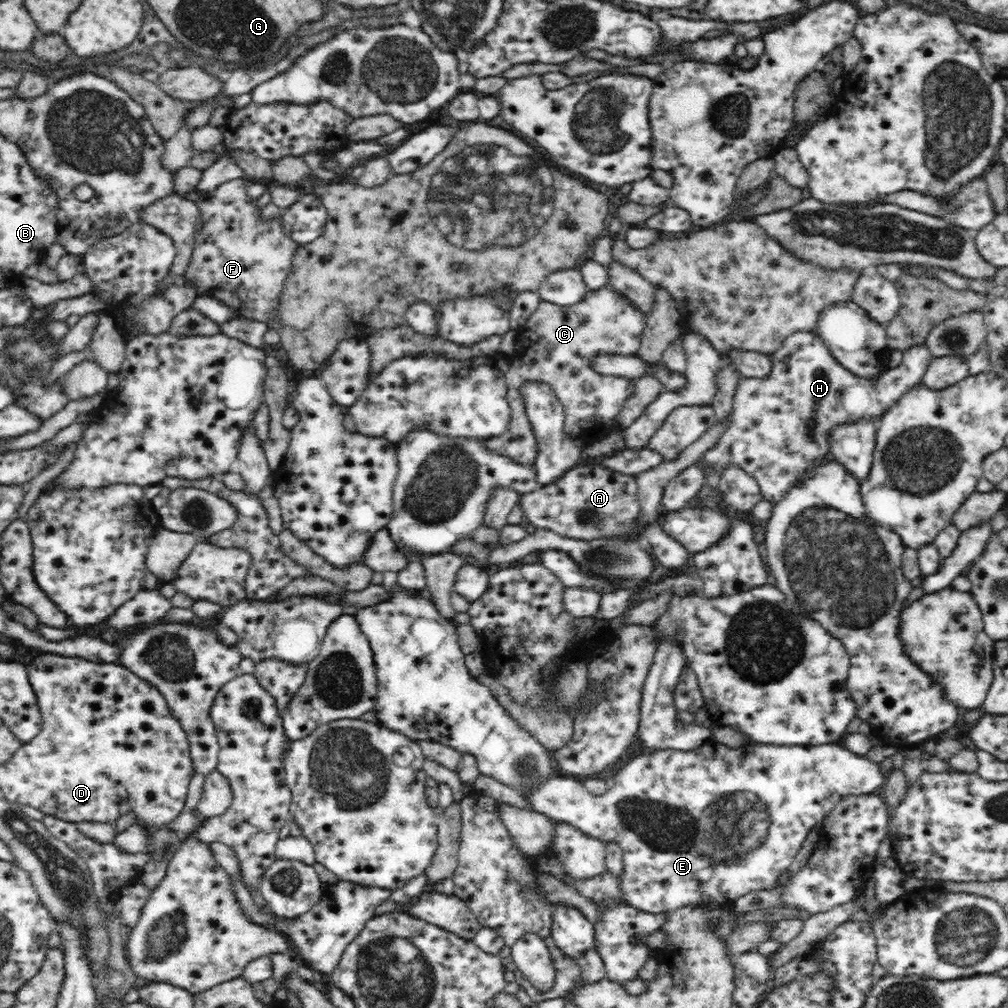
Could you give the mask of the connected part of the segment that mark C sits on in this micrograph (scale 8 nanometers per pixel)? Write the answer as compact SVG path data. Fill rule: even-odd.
M606 286L600 290L589 291L580 302L572 306L562 306L542 301L534 314L518 328L520 346L506 360L506 392L507 401L511 408L511 420L507 432L494 439L486 439L486 448L510 455L518 463L531 463L538 454L538 438L534 436L526 415L526 407L522 401L522 384L542 382L550 385L563 406L563 431L579 440L584 445L591 444L606 433L616 428L617 417L621 414L626 399L633 393L633 382L623 380L606 380L600 373L590 367L595 357L636 355L641 346L641 336L645 327L646 314L638 311L637 307L623 295Z

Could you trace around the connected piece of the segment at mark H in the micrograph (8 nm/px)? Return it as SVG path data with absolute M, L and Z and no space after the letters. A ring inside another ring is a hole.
M815 331L794 332L794 335L789 336L777 351L769 355L772 366L768 380L742 380L740 378L735 386L733 409L723 435L717 444L701 456L700 460L696 460L670 479L663 488L662 506L668 511L680 510L700 492L702 486L705 486L707 480L704 468L710 468L720 474L730 464L740 467L757 480L764 500L773 504L781 502L792 486L798 486L810 478L818 462L832 457L830 439L828 439L828 432L832 428L840 424L852 424L862 419L879 421L882 419L882 414L896 400L921 382L923 372L934 357L925 345L920 344L902 351L902 354L903 360L900 365L885 368L880 373L880 378L870 380L870 378L859 377L840 365Z

